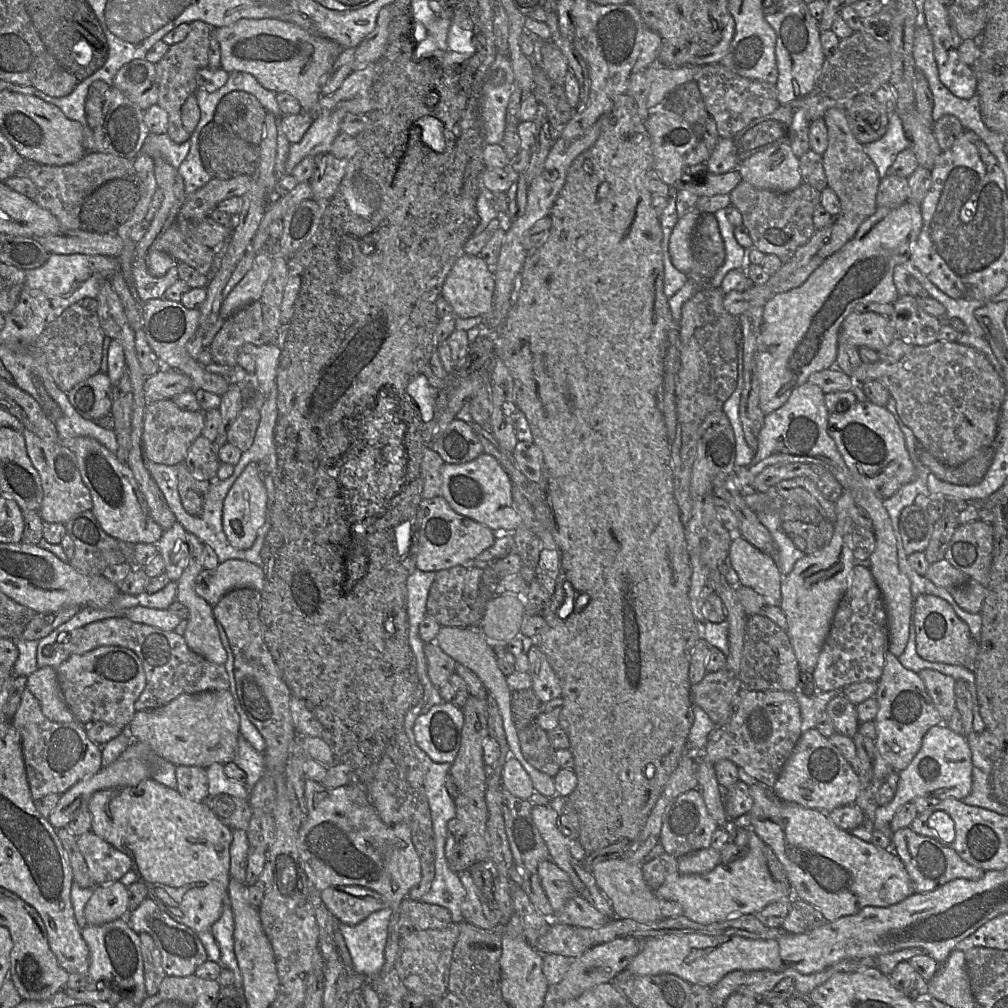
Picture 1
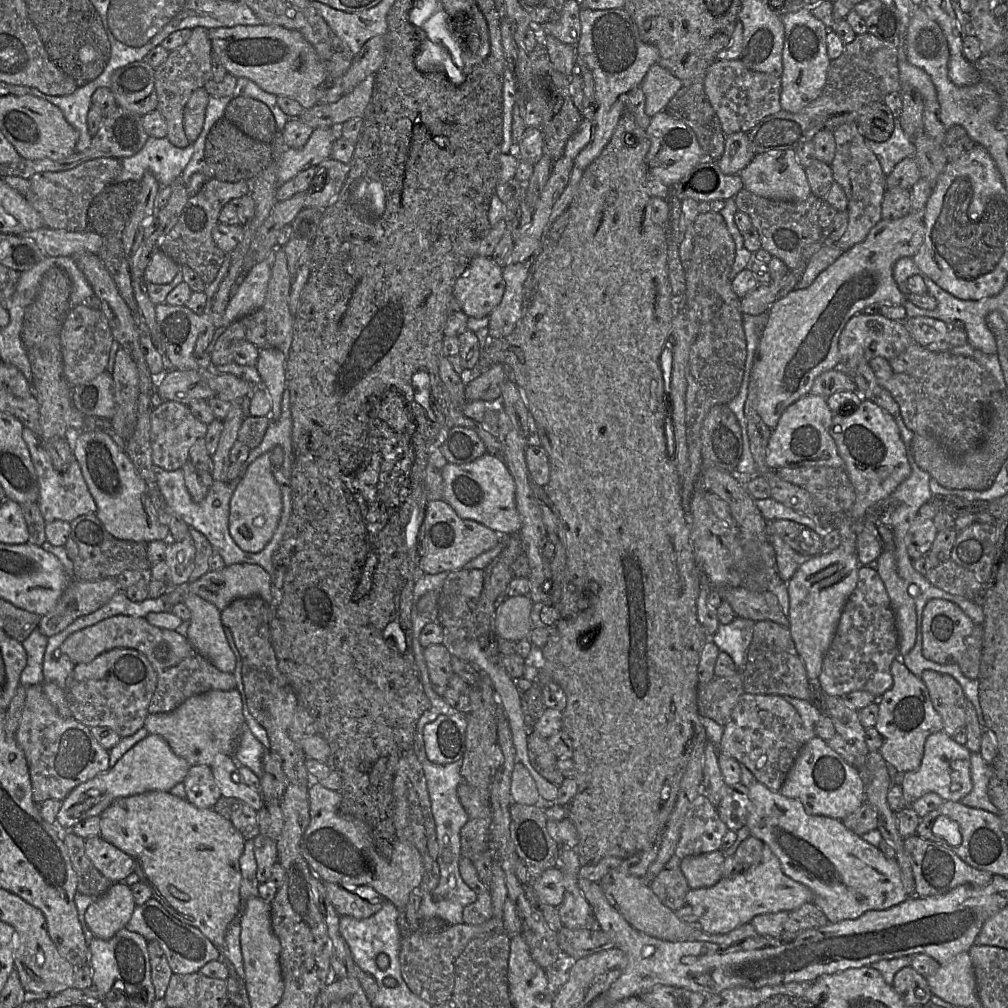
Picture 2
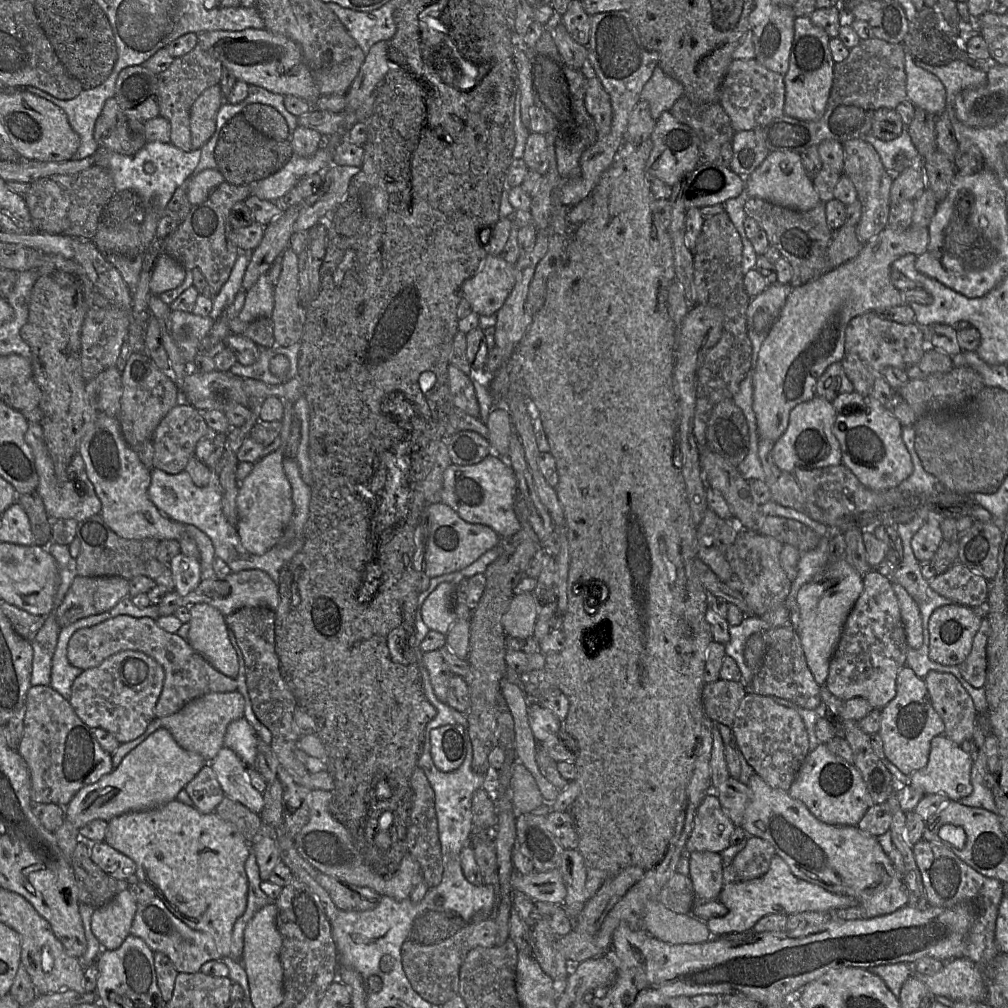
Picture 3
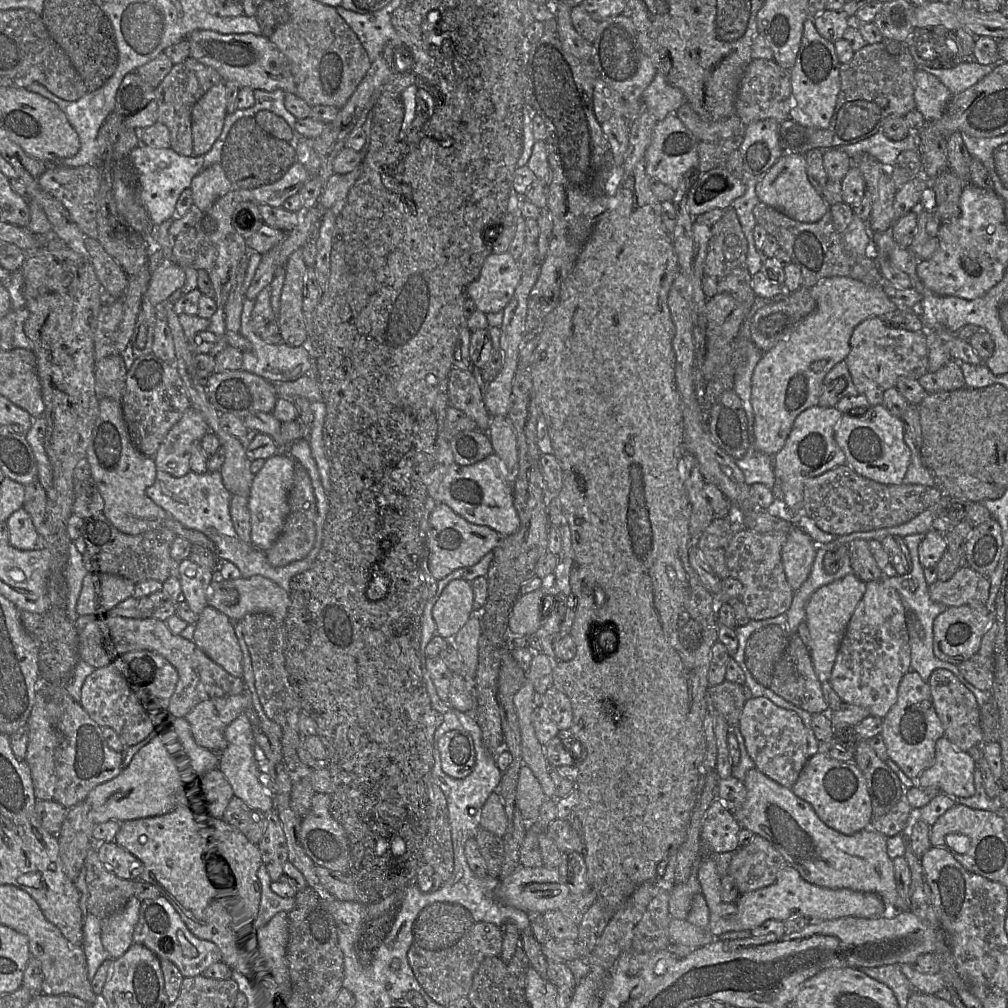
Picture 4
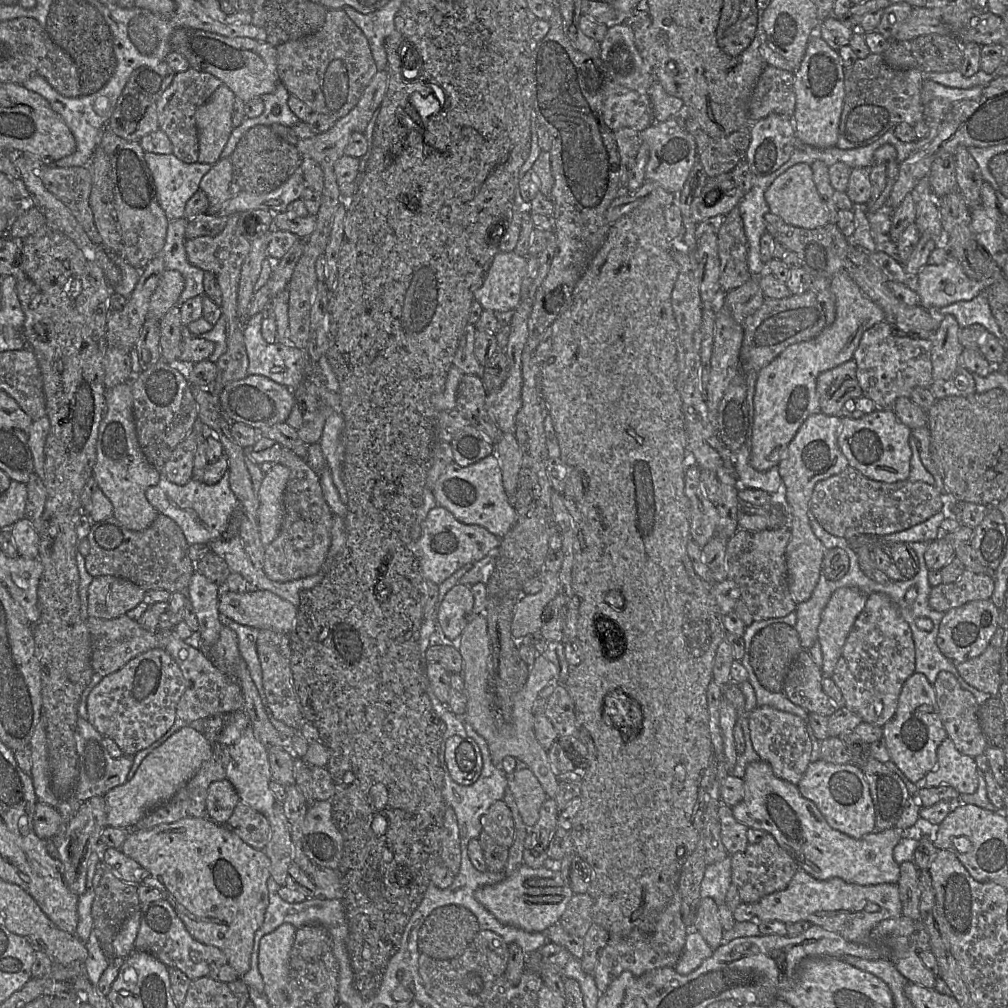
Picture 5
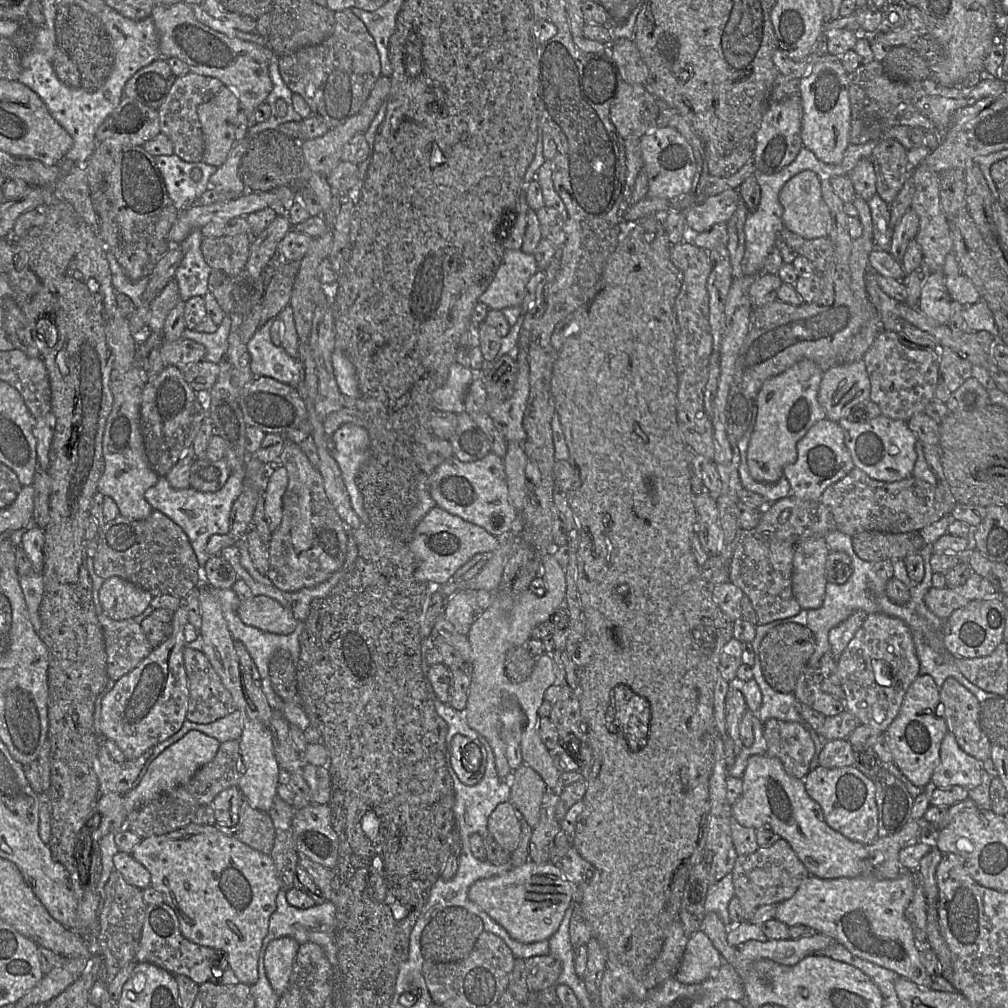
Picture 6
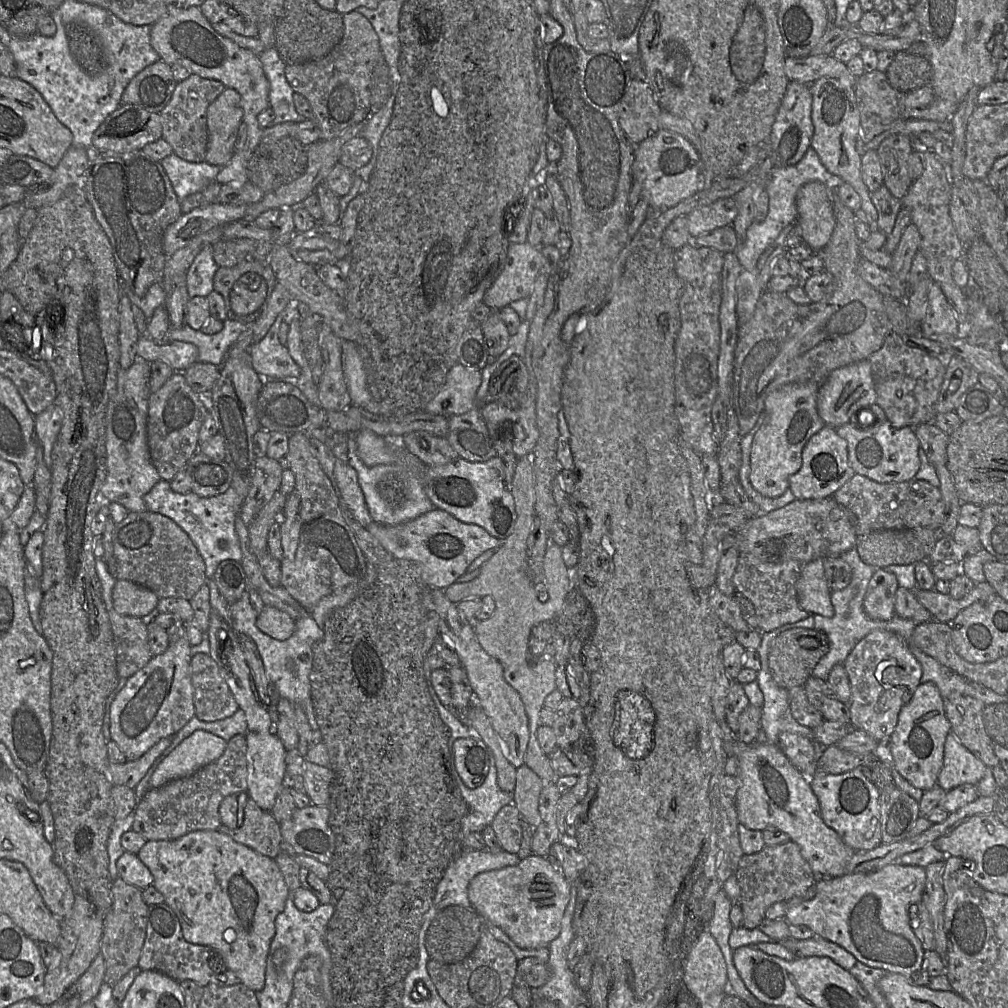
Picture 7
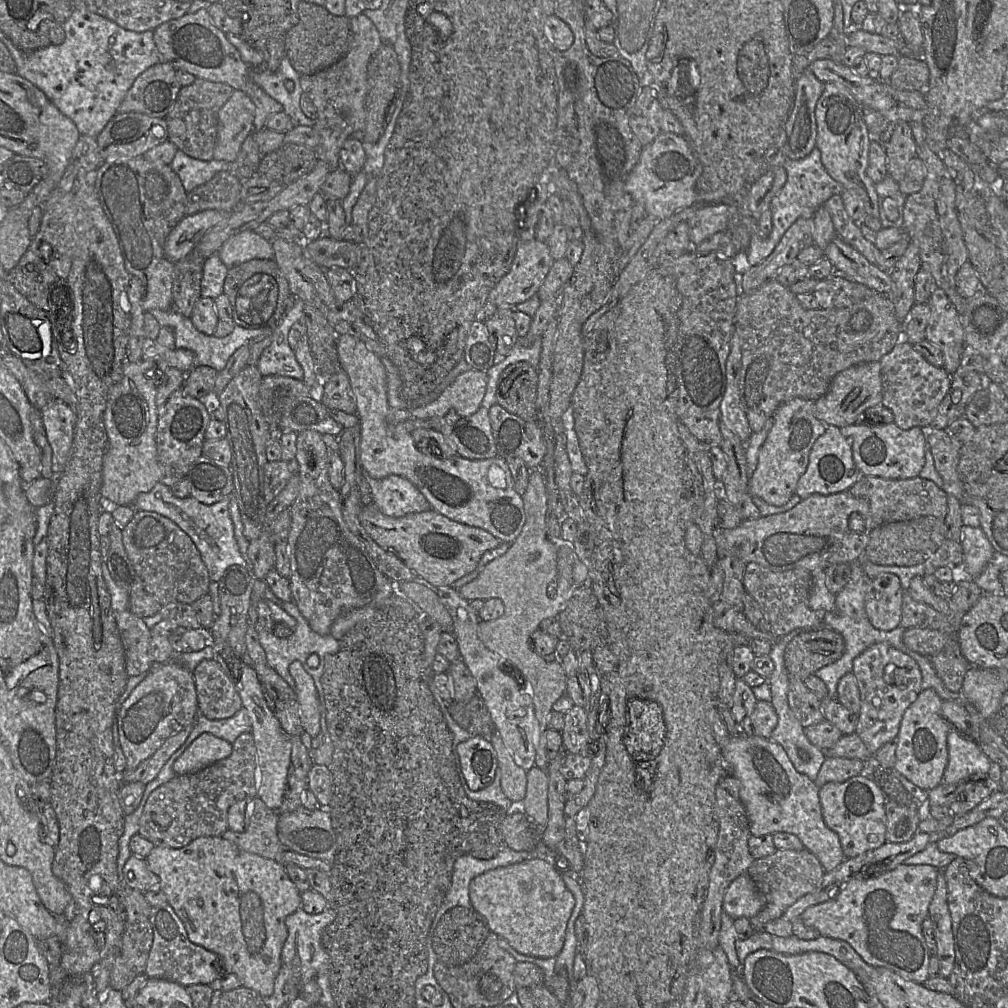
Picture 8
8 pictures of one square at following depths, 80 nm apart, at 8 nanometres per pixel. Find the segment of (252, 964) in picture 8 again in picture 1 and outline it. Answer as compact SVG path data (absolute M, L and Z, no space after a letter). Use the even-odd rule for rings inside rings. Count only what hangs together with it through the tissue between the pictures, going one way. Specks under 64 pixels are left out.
M151 778L143 780L134 787L118 787L95 792L88 803L88 811L92 816L91 832L126 854L132 862L132 870L138 882L147 888L148 897L158 907L166 912L173 920L184 924L196 933L210 931L211 926L220 918L223 912L225 898L228 896L230 876L230 845L233 840L233 831L224 825L205 802L194 802L183 797L177 789L168 788Z

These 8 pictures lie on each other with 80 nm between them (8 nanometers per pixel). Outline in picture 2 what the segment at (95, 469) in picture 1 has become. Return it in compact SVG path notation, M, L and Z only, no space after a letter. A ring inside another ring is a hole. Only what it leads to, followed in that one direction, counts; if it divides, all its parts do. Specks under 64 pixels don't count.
M84 429L73 440L72 452L96 502L95 514L111 535L121 540L146 543L169 541L170 530L159 521L145 481L136 472L125 450L115 443L108 432Z

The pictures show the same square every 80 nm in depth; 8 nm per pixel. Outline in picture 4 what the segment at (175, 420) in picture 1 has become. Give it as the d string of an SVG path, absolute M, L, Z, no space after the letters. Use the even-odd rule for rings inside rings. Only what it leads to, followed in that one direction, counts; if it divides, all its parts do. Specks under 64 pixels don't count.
M187 409L159 446L153 459L157 470L177 478L189 473L192 451L200 445L208 429L202 415L196 409Z

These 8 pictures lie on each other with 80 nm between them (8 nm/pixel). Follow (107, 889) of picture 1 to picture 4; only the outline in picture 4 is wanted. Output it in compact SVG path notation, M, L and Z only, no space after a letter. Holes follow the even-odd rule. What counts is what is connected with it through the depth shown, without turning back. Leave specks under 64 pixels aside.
M133 896L121 910L100 921L101 941L111 958L119 958L134 943L133 931L139 919L140 904Z

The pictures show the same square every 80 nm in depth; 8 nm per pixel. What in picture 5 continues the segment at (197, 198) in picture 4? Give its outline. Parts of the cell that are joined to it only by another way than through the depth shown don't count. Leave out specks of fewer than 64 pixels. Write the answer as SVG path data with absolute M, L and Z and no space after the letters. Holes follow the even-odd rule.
M221 157L217 163L212 165L200 181L200 190L204 191L209 199L207 213L217 213L225 202L235 197L242 190L233 178L232 165L228 158Z

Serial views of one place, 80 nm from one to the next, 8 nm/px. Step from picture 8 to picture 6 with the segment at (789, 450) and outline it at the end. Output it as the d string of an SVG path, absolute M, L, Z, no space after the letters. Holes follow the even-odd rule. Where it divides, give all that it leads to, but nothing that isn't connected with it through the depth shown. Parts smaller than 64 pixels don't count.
M803 359L781 374L768 379L757 396L757 420L747 450L747 462L751 476L758 482L774 484L784 475L784 468L797 460L797 443L826 413L818 401L818 391L823 370L814 361Z

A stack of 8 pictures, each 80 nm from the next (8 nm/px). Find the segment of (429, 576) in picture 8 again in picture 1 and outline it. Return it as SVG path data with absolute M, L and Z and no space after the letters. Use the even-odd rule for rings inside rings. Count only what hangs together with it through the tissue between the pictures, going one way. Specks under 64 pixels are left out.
M442 495L423 499L418 507L419 552L417 568L421 571L438 572L458 565L470 567L476 558L495 540L496 534L483 523L458 514Z

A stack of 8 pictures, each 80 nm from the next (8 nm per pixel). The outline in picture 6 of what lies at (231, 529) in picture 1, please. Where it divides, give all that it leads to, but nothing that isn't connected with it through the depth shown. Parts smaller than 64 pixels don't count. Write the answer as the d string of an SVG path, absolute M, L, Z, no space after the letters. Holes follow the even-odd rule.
M282 464L274 465L263 494L265 518L271 532L274 532L281 523L283 498L287 486L287 469Z

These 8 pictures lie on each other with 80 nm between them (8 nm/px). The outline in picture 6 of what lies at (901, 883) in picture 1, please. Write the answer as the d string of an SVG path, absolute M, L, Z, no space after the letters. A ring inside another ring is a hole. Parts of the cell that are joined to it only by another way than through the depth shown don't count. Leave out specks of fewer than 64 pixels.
M767 754L749 757L741 779L743 790L739 800L732 805L732 817L747 828L772 830L789 843L810 875L819 878L872 876L878 879L895 879L904 871L898 860L899 852L917 842L921 830L934 829L926 820L913 820L894 835L878 836L871 844L862 844L829 827L821 807L807 794L804 781L788 775L779 759ZM875 851L880 851L884 859L881 864L873 867L870 857Z

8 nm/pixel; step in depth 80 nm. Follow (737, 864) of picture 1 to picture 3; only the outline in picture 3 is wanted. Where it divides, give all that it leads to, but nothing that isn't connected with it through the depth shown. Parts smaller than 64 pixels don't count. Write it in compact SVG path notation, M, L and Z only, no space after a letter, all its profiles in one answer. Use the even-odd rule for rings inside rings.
M778 855L772 858L769 870L762 877L724 885L717 900L727 907L728 913L722 917L709 918L706 921L712 937L753 932L755 924L762 917L770 914L789 916L806 911L831 914L836 910L846 909L858 904L854 897L827 891L820 886L796 877L788 864Z

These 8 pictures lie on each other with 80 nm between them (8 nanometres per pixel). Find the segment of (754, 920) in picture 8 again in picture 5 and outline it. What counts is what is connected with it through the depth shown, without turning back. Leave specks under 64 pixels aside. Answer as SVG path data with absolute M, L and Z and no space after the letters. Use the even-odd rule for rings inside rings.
M770 834L743 852L731 855L732 883L738 888L742 902L751 904L774 892L785 890L799 868L796 861L781 848Z

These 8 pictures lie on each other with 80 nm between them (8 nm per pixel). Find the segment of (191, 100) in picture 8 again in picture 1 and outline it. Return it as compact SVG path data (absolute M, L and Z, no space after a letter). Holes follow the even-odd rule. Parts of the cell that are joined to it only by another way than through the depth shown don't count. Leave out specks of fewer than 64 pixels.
M193 21L189 24L189 32L186 38L169 46L166 54L155 65L158 86L158 105L168 115L167 134L175 143L184 143L190 140L188 133L181 121L181 107L187 98L197 89L196 75L200 69L209 66L208 50L210 44L210 25L203 21Z

